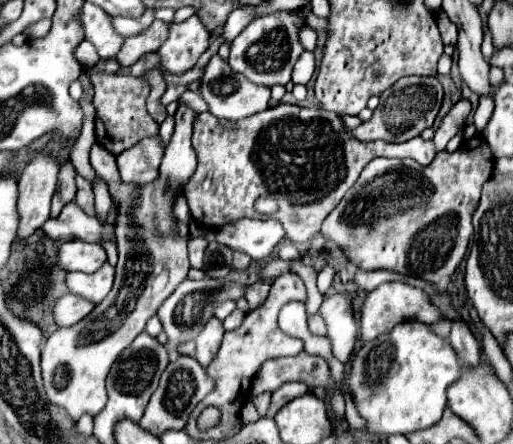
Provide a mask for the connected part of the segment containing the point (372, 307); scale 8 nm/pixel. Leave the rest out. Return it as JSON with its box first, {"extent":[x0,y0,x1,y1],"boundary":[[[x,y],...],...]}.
{"extent":[359,282,439,342],"boundary":[[[387,282],[381,284],[379,288],[375,288],[373,292],[367,294],[363,306],[361,306],[361,320],[359,320],[359,338],[363,342],[369,342],[373,338],[377,338],[379,334],[391,332],[397,324],[401,322],[409,322],[409,320],[417,320],[423,324],[433,324],[439,320],[439,312],[437,308],[429,302],[427,294],[419,288],[413,288],[409,284],[403,282]]]}

